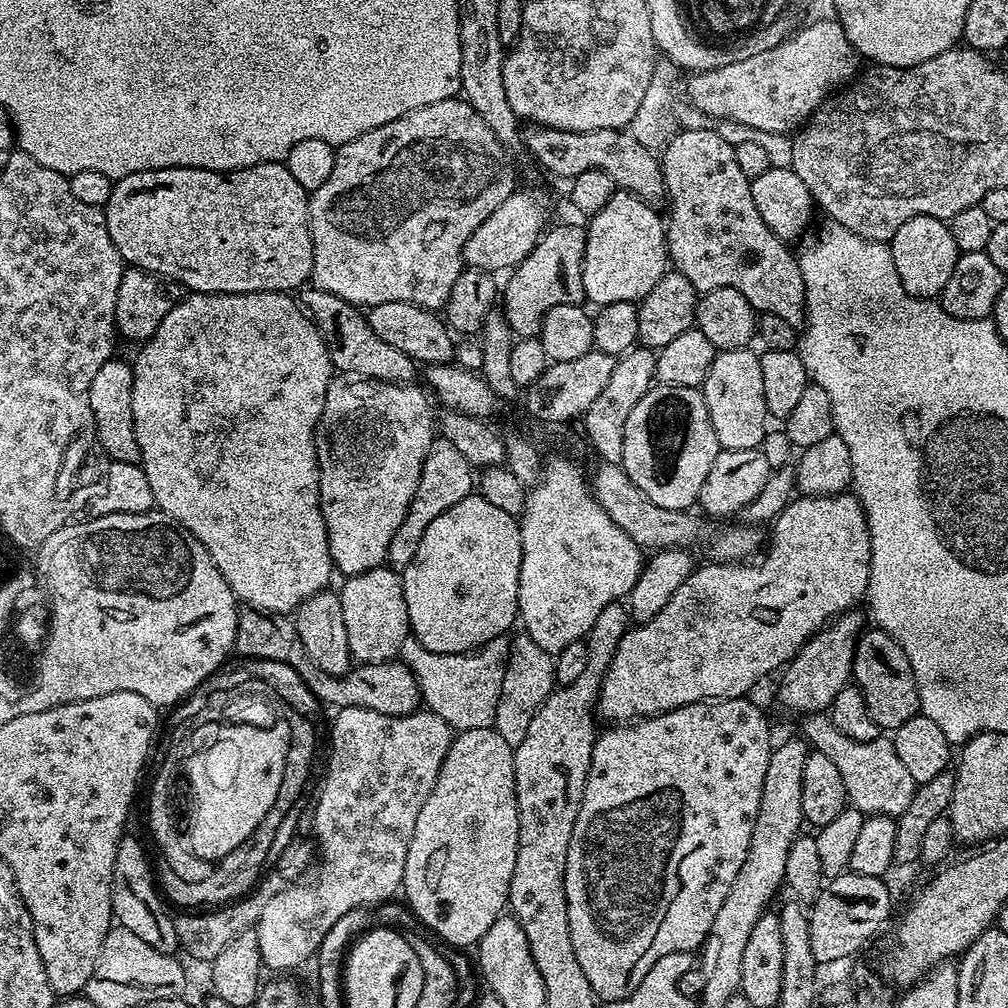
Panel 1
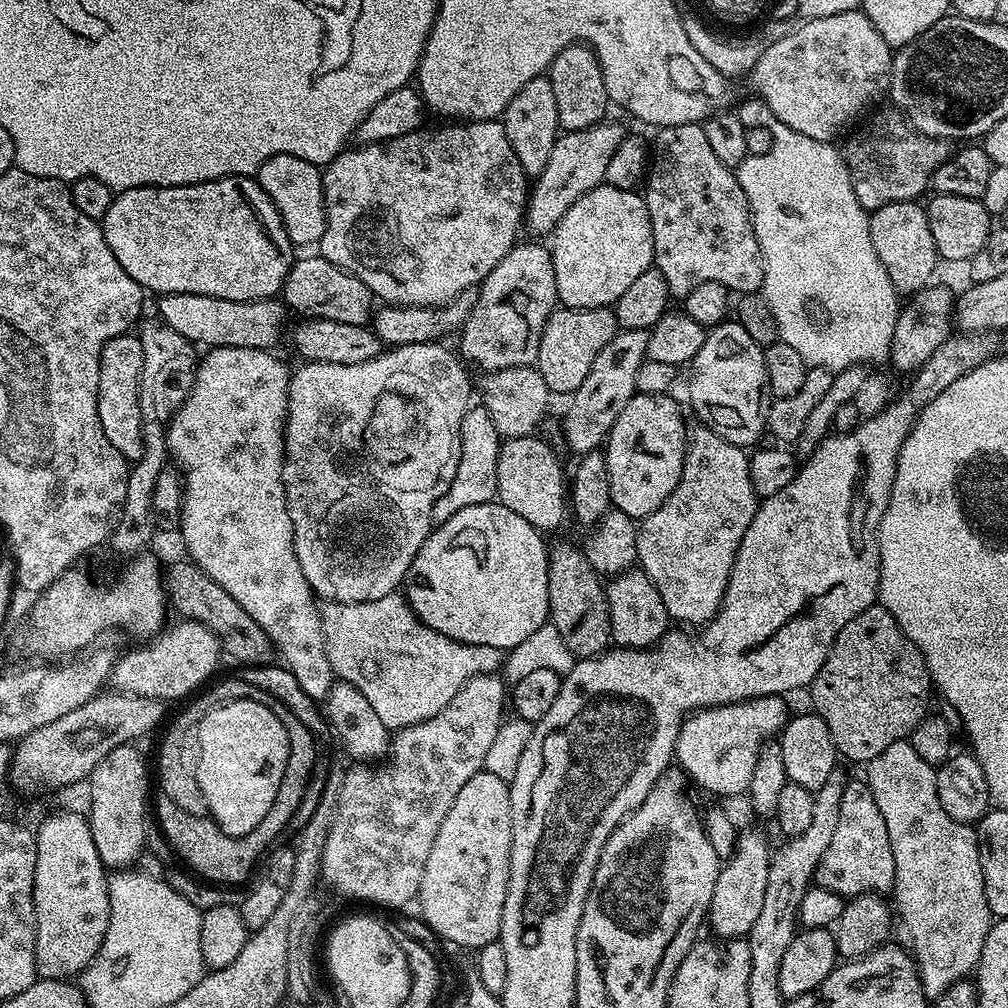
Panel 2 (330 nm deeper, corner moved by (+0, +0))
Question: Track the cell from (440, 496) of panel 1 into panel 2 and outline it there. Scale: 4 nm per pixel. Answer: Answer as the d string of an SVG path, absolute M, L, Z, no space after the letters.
M469 407L468 413L462 418L460 437L462 454L458 462L458 474L454 474L454 482L450 482L446 494L442 494L438 502L434 502L433 525L445 524L450 517L458 514L458 510L466 510L466 506L487 504L496 496L496 471L502 437L484 407Z

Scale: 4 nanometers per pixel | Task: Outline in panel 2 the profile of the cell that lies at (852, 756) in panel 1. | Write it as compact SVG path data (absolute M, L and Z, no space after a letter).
M899 740L886 746L882 754L867 761L866 768L866 782L886 822L886 834L890 834L890 850L894 854L896 867L894 908L898 913L899 923L900 920L904 923L904 928L912 939L910 952L920 974L920 985L924 987L924 994L929 998L945 996L958 981L973 975L982 954L982 946L986 942L986 934L994 923L984 893L977 829L973 825L950 818L950 814L942 810L942 802L936 789L936 768L930 762L925 762L908 740Z

